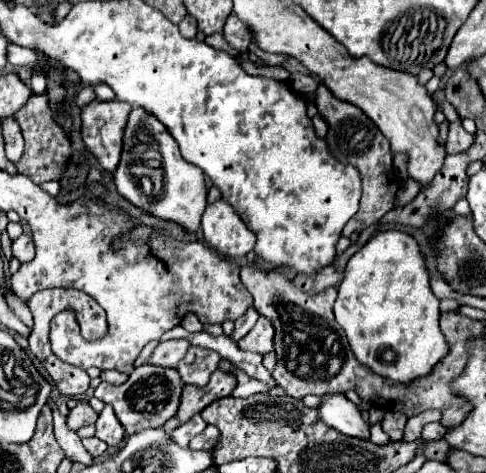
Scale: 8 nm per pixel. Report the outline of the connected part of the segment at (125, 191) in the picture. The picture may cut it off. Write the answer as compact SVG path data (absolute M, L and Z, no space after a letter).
M134 108L128 118L124 150L114 174L114 182L120 196L140 210L182 226L186 234L192 234L200 228L200 216L206 208L204 174L200 168L188 164L180 156L178 144L164 128L164 124L160 124L160 120L154 116L148 116L148 112L142 108Z

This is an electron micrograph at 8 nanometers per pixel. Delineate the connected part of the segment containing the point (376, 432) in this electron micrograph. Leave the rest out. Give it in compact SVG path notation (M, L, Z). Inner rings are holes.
M380 423L370 426L370 441L377 445L385 445L390 442L389 436L383 431Z

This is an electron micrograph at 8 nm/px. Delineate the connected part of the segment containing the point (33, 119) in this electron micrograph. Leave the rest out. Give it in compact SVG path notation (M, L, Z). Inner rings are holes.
M46 94L32 96L24 104L24 108L20 108L20 112L16 112L16 120L18 120L18 124L22 128L24 140L26 140L24 154L16 162L18 172L24 174L24 176L30 176L36 184L42 184L42 182L48 182L48 180L60 180L62 174L68 168L68 160L72 156L72 150L70 150L68 138L54 126Z

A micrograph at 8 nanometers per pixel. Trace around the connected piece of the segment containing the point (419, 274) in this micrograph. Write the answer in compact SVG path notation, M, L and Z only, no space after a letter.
M398 230L376 234L348 260L344 282L338 288L338 298L334 304L334 316L346 332L346 338L358 362L368 366L374 374L400 384L428 376L450 350L448 340L440 330L440 302L430 290L424 256L420 254L416 240Z

